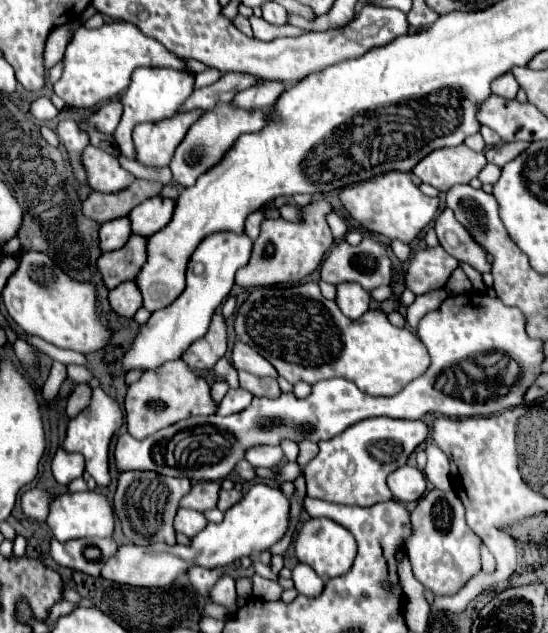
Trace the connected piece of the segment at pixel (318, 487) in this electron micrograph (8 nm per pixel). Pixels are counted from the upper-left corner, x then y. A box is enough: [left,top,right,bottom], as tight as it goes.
[305,418,429,506]

